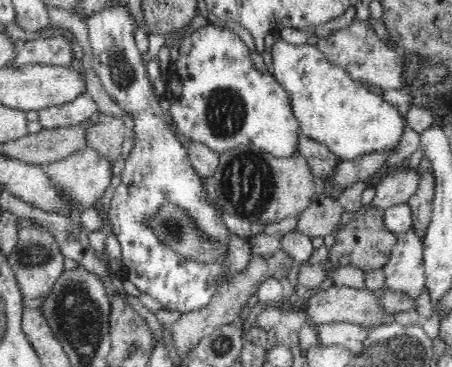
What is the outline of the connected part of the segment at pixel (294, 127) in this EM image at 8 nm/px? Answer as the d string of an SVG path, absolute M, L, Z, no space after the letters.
M207 24L185 38L179 46L175 74L169 80L167 97L170 108L168 120L175 133L185 142L203 143L219 154L230 151L238 144L263 149L276 157L298 154L300 126L292 111L290 96L271 71L263 72L253 65L251 52L245 42L227 28Z

